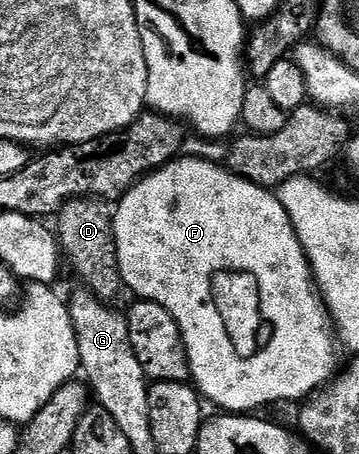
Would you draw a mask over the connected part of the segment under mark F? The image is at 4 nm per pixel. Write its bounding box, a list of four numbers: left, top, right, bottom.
[113,155,340,415]

